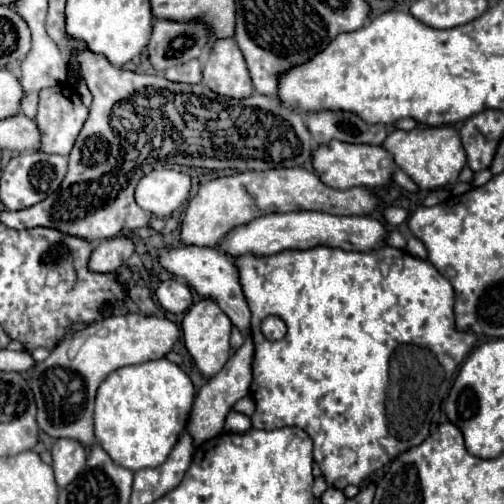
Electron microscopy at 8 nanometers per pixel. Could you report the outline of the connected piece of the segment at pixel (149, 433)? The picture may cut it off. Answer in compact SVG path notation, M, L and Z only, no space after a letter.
M166 358L124 366L98 388L94 426L98 444L122 468L142 470L160 466L188 424L194 402L190 378Z

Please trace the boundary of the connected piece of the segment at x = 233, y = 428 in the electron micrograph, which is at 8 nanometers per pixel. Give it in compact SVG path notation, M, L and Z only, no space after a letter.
M230 412L226 416L226 424L224 424L224 430L226 432L234 432L234 434L242 434L242 432L248 432L252 428L250 424L250 418L246 414L238 414L238 412Z

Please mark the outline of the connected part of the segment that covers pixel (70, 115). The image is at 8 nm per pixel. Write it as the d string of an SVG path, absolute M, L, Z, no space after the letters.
M60 84L54 88L40 90L40 104L38 104L38 118L36 118L40 130L40 152L68 156L86 118L88 118L88 108L82 104L80 94L74 86Z

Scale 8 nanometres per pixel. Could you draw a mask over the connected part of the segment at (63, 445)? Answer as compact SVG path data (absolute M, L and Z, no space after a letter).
M60 438L52 446L52 468L60 488L66 488L86 464L86 450L76 440Z

